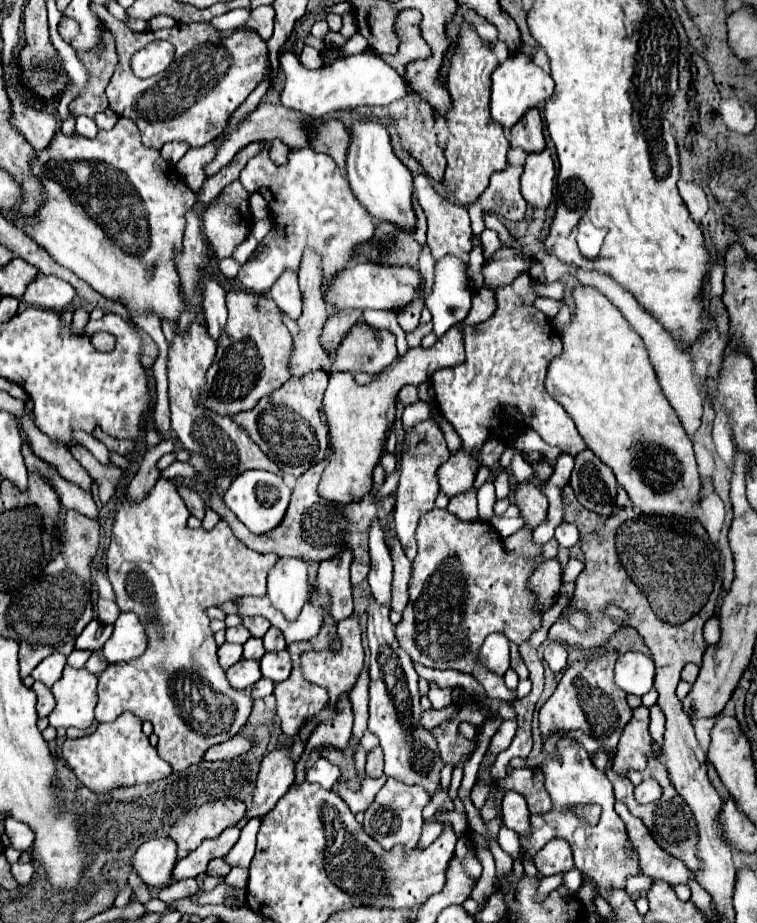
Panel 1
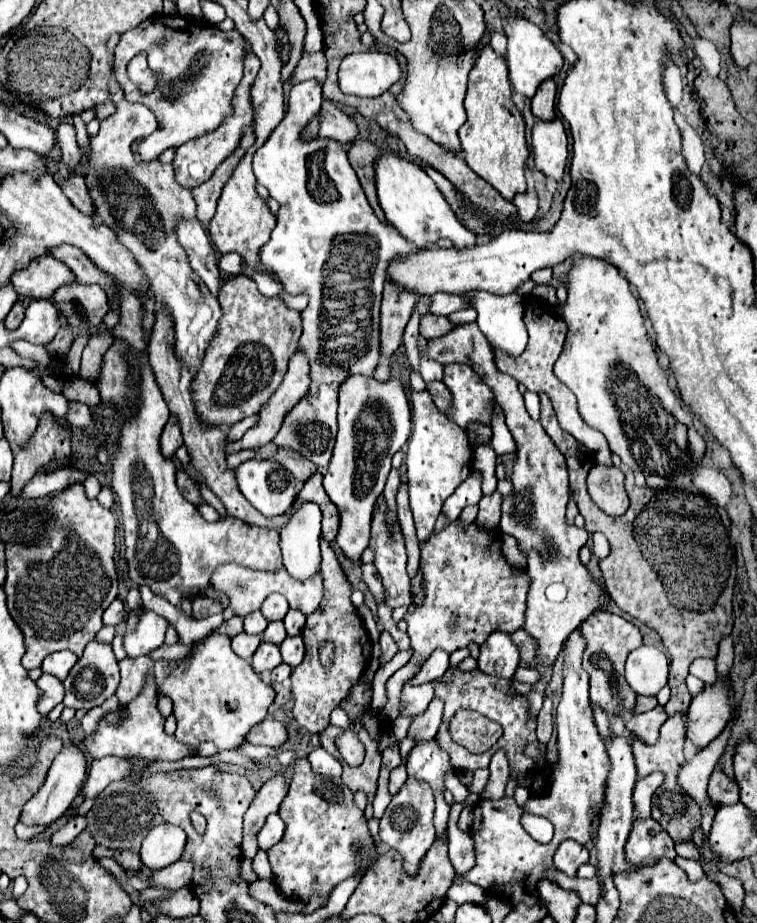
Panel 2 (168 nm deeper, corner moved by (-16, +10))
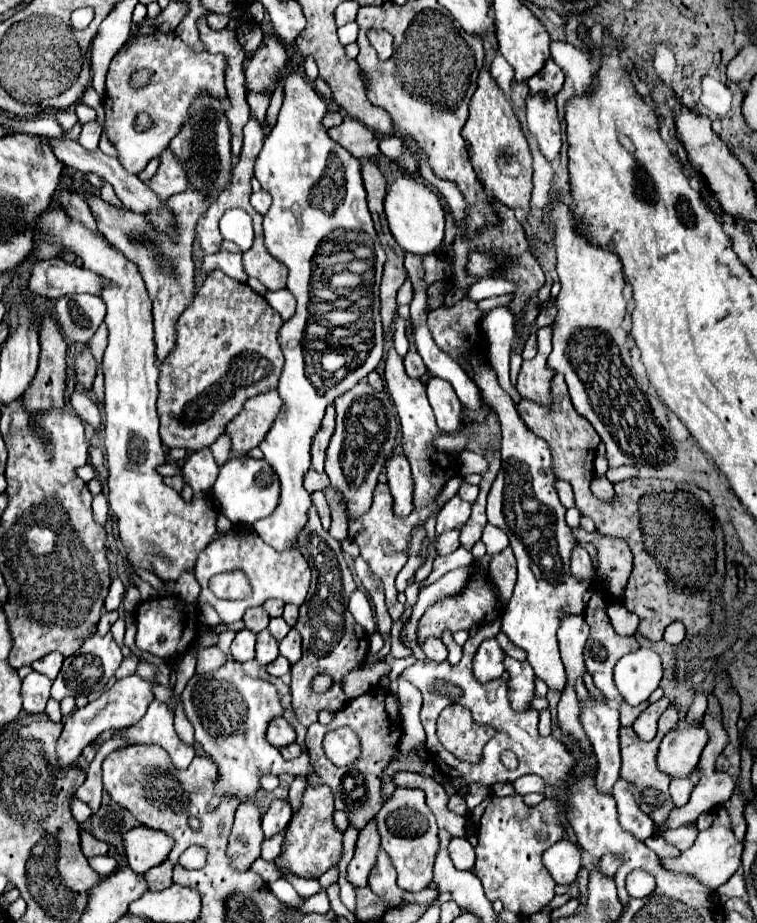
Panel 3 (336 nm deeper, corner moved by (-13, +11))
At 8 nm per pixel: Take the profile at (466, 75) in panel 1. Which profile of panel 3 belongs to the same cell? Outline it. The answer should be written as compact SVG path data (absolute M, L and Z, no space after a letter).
M483 68L479 74L479 88L473 94L469 104L469 118L463 126L463 140L467 152L471 156L471 164L475 168L477 178L485 186L487 192L495 196L507 208L525 208L529 210L531 190L533 190L533 168L531 168L531 154L527 148L527 140L521 132L521 124L513 112L511 102L503 96L497 82L491 78L489 70Z

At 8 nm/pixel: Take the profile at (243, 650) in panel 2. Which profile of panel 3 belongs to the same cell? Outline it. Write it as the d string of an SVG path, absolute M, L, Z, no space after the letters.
M251 630L237 632L237 636L231 644L231 654L237 662L253 660L255 658L255 634Z

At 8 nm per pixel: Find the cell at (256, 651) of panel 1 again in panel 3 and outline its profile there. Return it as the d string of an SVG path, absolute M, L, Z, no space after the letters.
M271 618L271 622L269 622L269 630L271 630L271 634L273 634L277 640L283 640L291 628L285 624L283 618Z

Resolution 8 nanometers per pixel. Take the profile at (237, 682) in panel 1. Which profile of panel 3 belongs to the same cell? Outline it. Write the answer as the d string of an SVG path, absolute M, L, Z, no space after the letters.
M265 628L263 632L257 634L257 656L255 656L255 660L257 660L261 666L267 666L267 664L271 664L277 656L279 656L279 644L277 644L277 640L271 636L271 632Z

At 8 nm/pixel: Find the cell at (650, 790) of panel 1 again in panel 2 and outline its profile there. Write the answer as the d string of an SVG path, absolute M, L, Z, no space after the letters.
M656 771L650 773L648 777L642 777L636 781L634 789L634 807L636 807L636 817L648 817L650 815L650 803L654 791L664 783L664 773Z

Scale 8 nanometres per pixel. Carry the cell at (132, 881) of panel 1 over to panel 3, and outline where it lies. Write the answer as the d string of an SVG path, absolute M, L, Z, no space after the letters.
M81 828L81 850L83 854L89 858L89 856L99 856L99 854L107 854L107 856L115 856L115 848L109 848L109 844L105 842L99 842L97 838L91 836L89 830Z

